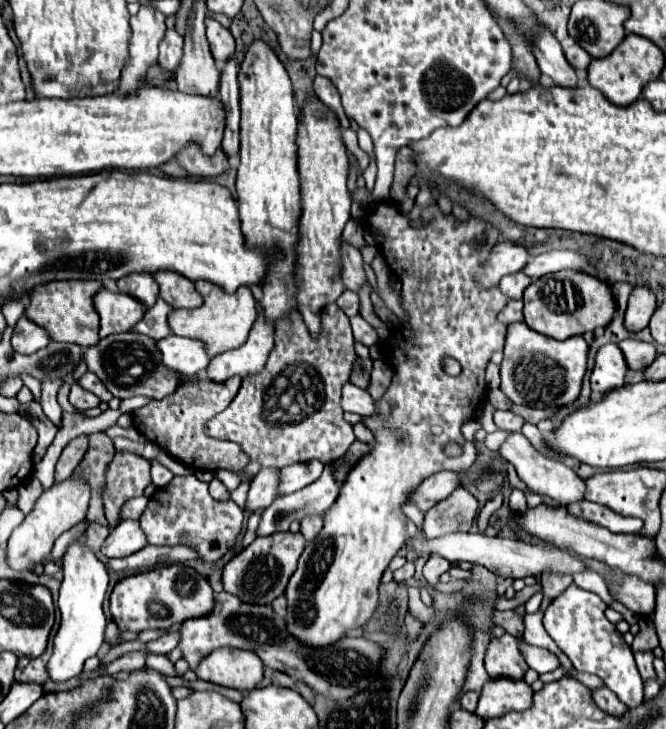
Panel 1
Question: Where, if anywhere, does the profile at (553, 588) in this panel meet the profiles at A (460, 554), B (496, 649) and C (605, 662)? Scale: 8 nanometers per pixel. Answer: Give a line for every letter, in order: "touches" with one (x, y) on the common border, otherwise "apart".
A: touches (556, 573)
B: apart
C: touches (559, 595)

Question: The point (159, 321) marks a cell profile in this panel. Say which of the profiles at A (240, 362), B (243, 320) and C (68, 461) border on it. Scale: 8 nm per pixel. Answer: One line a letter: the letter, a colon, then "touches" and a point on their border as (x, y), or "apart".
A: apart
B: touches (168, 321)
C: apart

